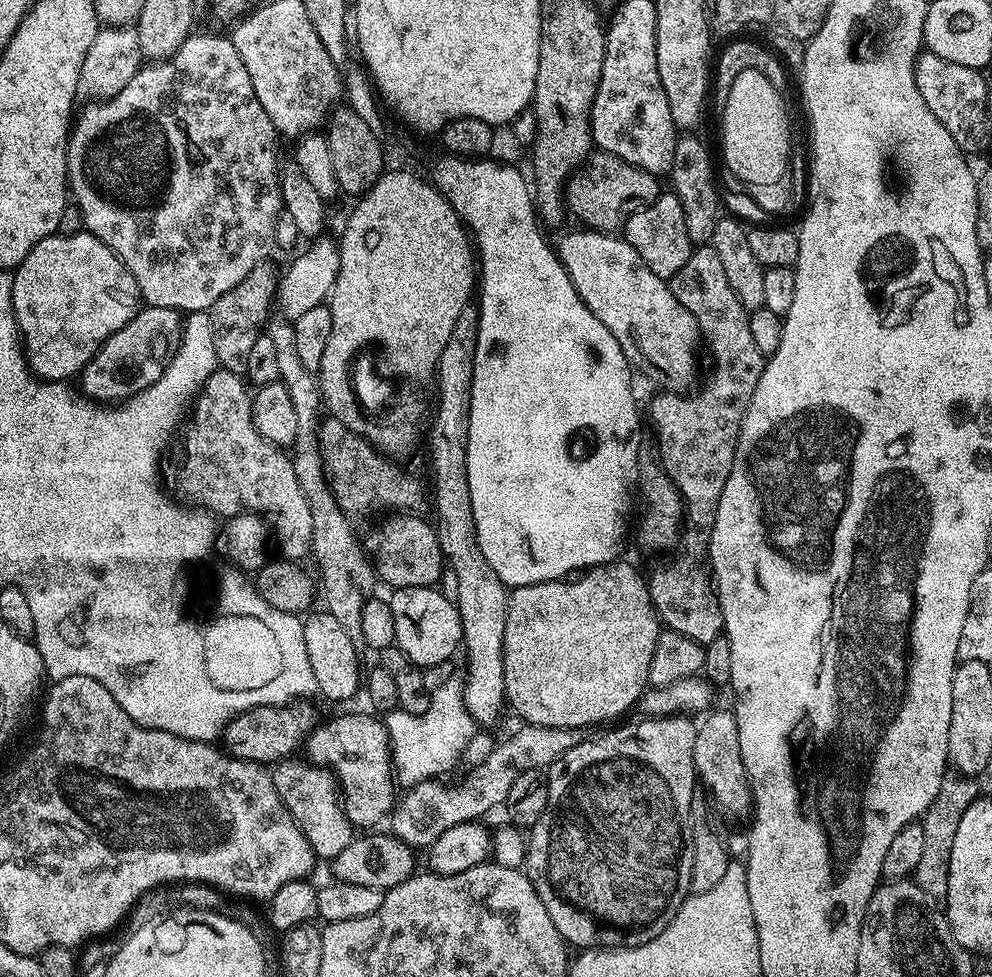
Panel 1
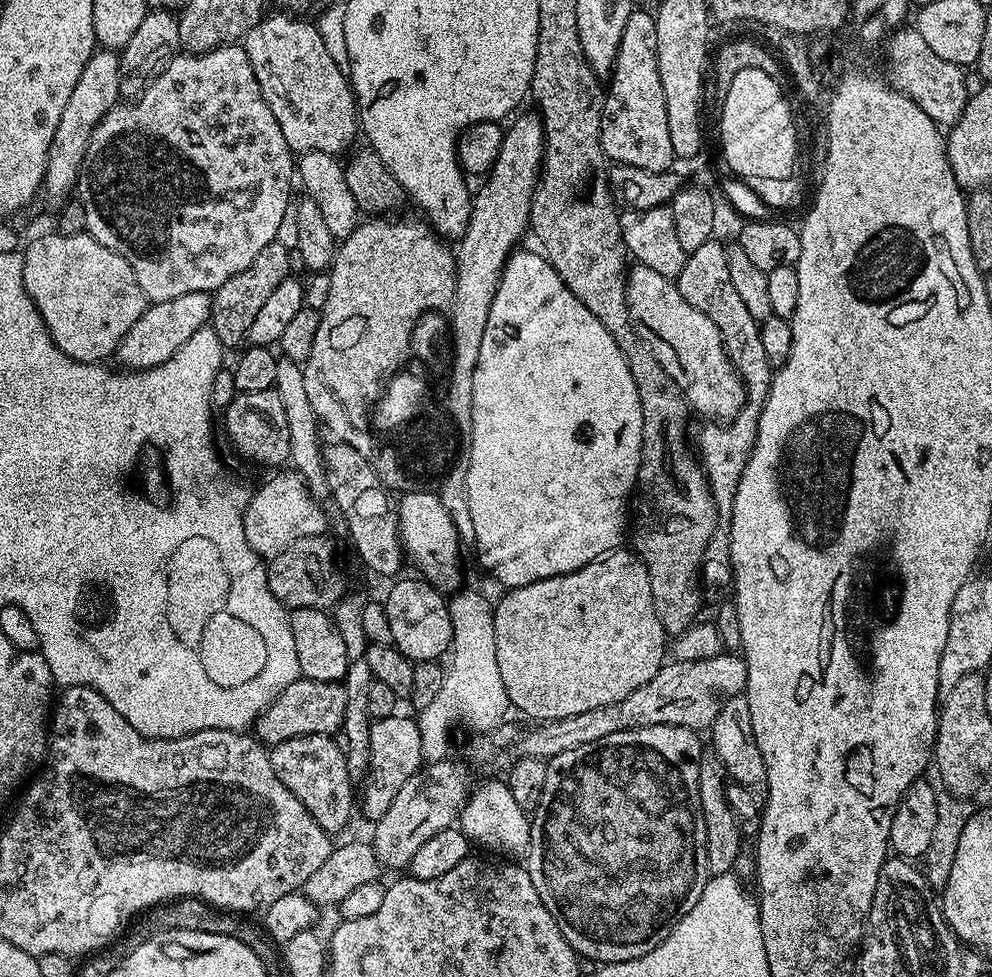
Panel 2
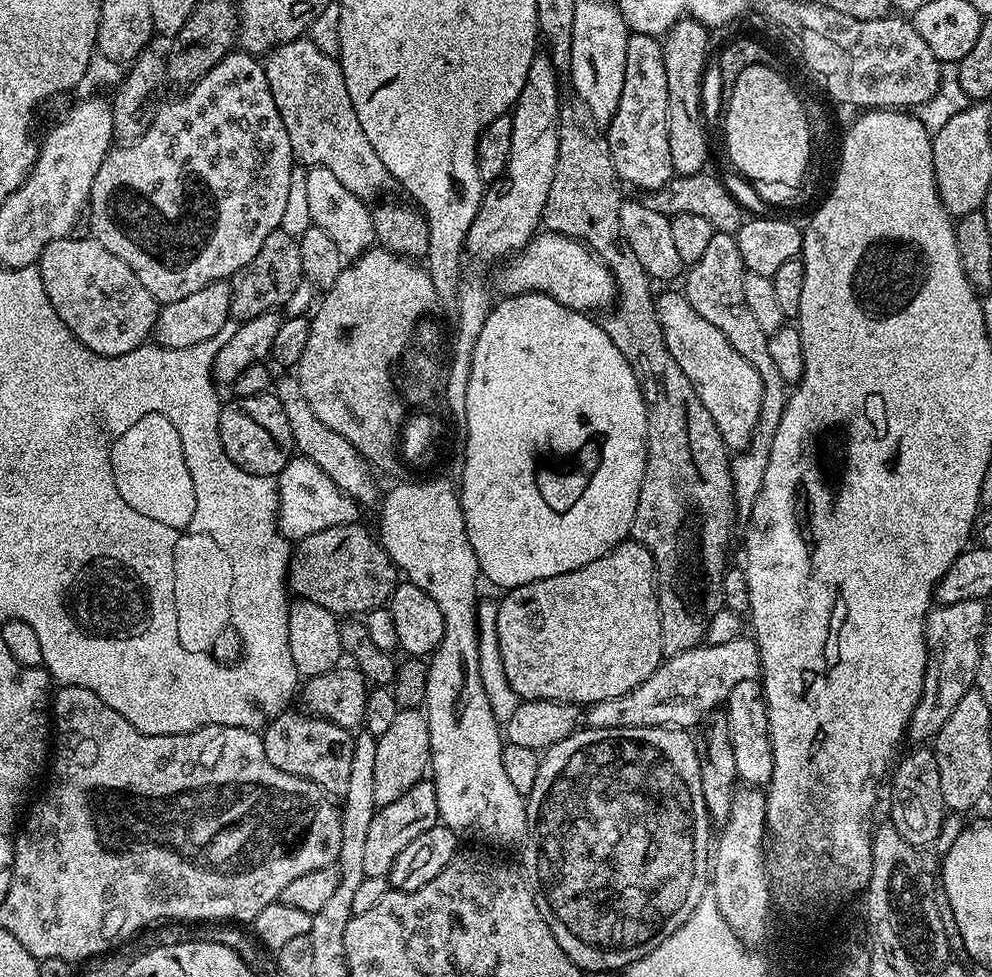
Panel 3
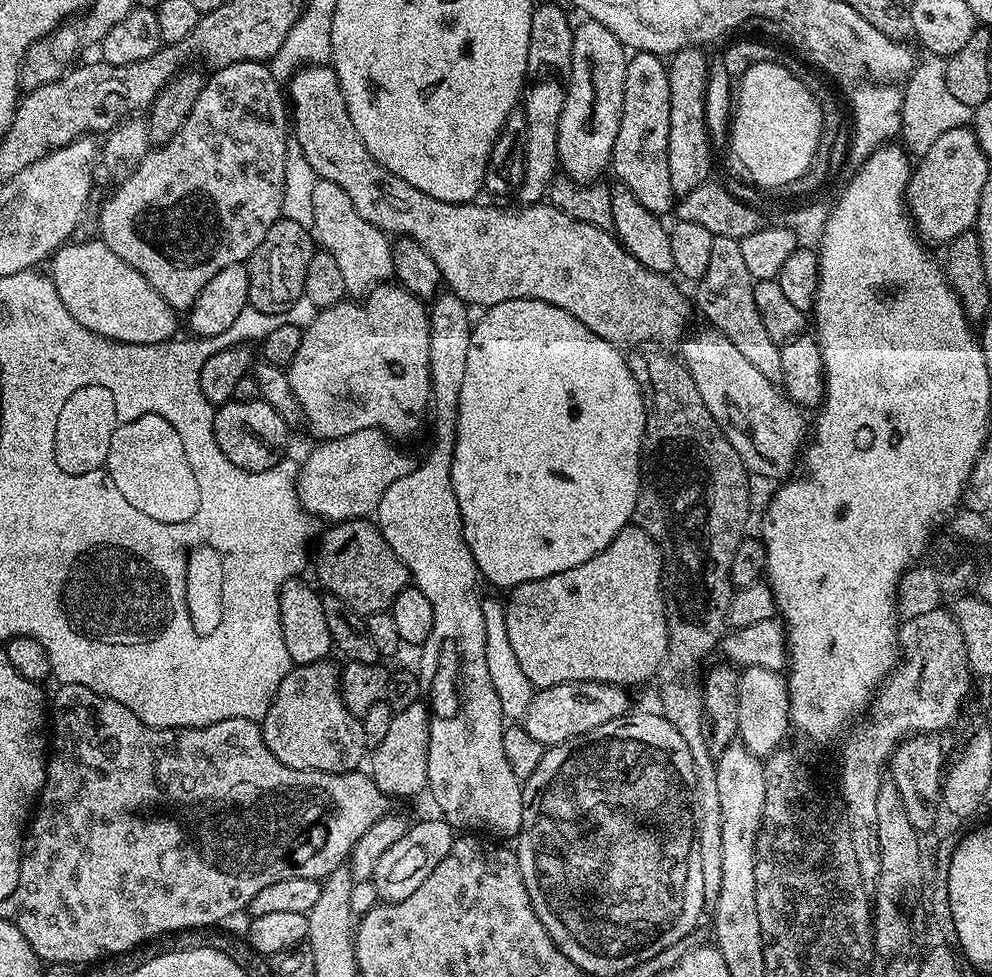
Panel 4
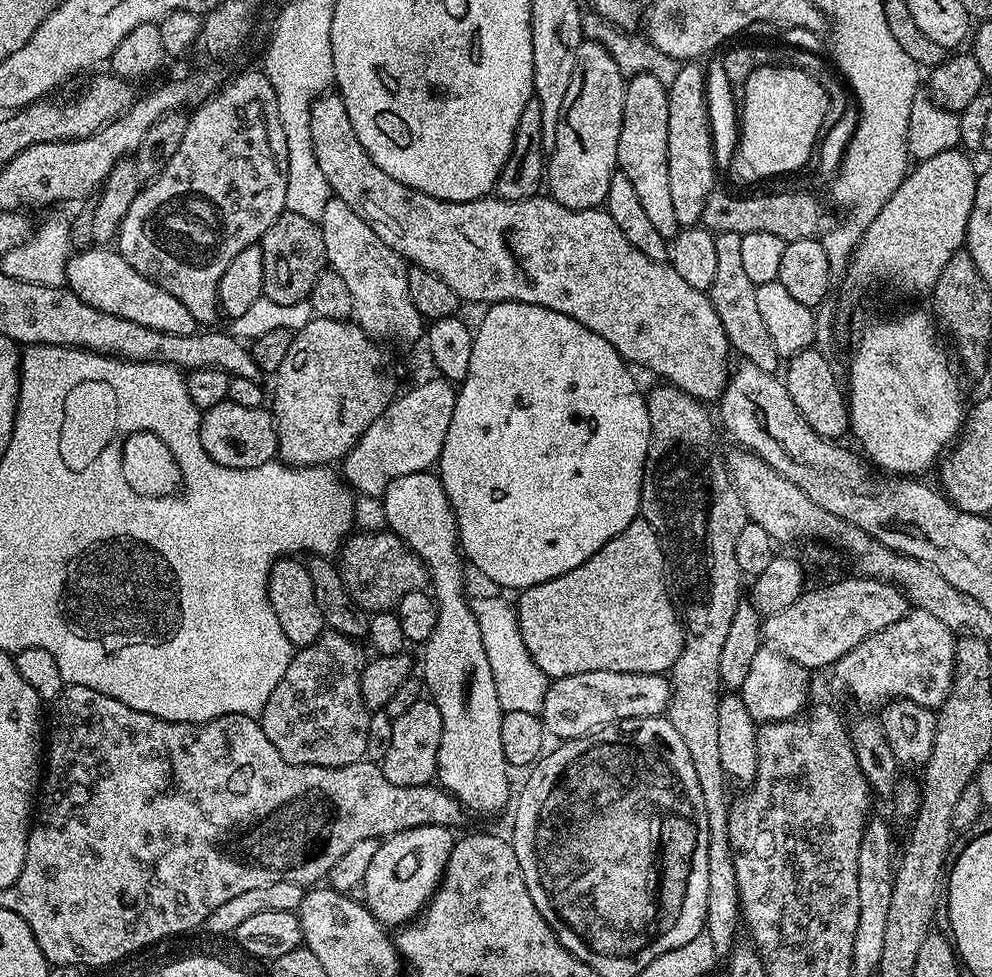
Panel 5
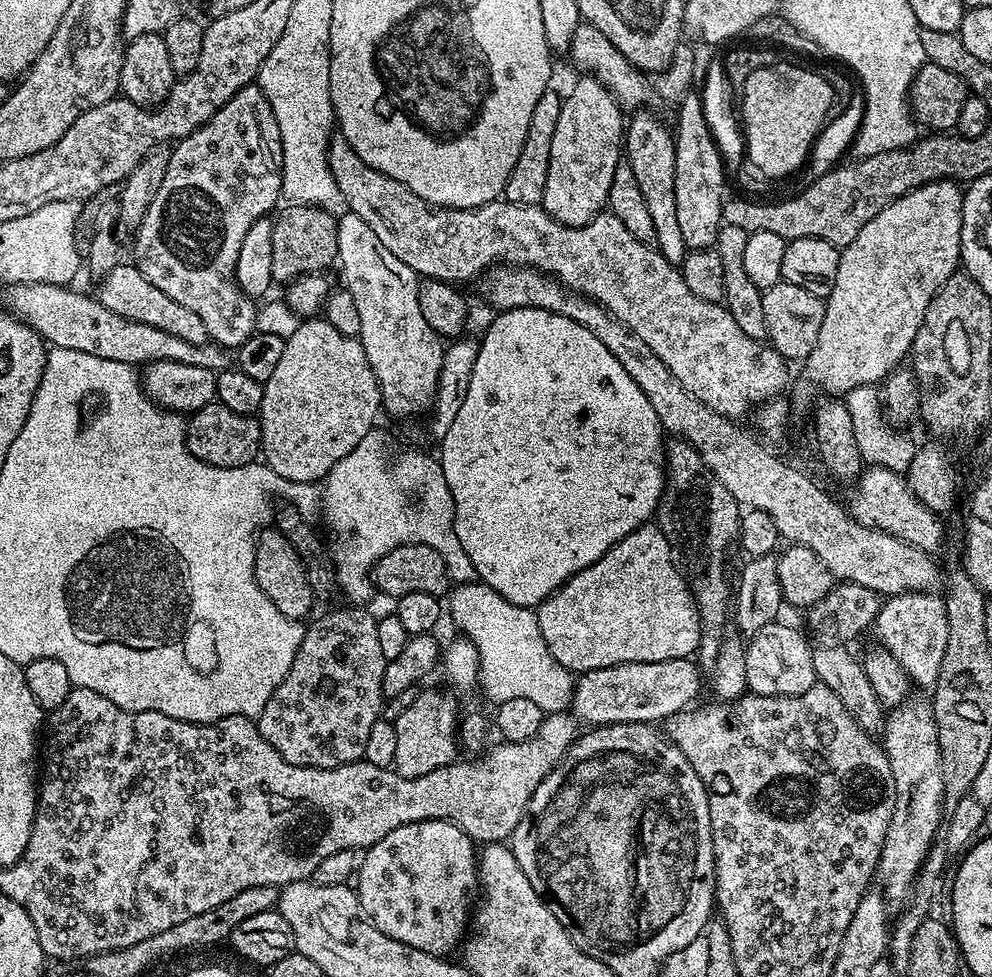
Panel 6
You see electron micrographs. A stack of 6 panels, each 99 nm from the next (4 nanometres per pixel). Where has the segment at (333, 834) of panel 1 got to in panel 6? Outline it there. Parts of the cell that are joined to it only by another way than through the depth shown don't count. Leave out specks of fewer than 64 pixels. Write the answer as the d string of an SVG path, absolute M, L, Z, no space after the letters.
M347 607L326 613L321 620L313 622L312 628L310 624L298 646L298 654L294 654L294 662L286 678L282 678L274 694L270 694L270 702L266 702L258 717L258 727L266 742L270 742L270 746L274 746L286 762L303 768L337 768L363 760L370 726L381 719L381 708L386 701L382 690L386 661L382 645L378 642L377 617L371 616L367 607Z

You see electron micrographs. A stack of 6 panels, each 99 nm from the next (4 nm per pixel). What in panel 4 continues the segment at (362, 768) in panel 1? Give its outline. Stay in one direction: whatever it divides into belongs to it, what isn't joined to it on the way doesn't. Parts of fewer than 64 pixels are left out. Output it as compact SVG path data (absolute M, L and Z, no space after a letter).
M417 702L395 713L387 734L371 753L372 780L390 798L416 796L428 787L428 747L430 746L429 710L427 703Z

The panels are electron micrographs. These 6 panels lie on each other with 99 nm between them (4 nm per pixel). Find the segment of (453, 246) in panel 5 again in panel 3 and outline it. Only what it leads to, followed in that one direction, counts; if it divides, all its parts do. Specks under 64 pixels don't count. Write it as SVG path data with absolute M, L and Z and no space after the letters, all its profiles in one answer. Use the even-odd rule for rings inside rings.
M301 38L272 49L263 66L270 82L270 94L274 94L278 114L282 114L282 126L290 134L293 157L301 165L331 170L350 194L365 202L375 201L380 198L375 196L393 187L390 170L382 166L382 158L366 142L337 57L322 54L312 39ZM537 231L527 246L507 257L499 267L494 288L497 293L504 292L500 294L505 297L541 292L562 302L562 306L585 314L596 314L599 308L607 309L616 299L614 278L595 252L580 241L557 232Z

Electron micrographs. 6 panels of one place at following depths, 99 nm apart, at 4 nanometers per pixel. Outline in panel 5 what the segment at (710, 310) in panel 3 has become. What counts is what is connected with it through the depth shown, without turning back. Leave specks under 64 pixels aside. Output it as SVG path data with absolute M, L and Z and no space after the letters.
M717 232L715 238L716 277L714 286L708 288L707 294L712 299L714 310L718 312L718 318L722 318L722 330L726 330L729 349L735 355L737 352L741 361L758 366L758 370L775 373L781 367L782 358L778 350L774 350L774 342L770 342L770 333L762 323L756 301L757 284L750 282L742 263L742 236Z

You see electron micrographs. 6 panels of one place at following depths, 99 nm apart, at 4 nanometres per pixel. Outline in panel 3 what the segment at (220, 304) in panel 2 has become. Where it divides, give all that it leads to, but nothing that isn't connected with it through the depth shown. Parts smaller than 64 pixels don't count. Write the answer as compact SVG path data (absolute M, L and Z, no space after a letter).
M279 230L266 234L266 242L262 242L258 254L254 254L254 258L231 277L231 319L243 322L258 318L263 312L283 309L283 304L295 294L296 287L303 280L299 239Z

